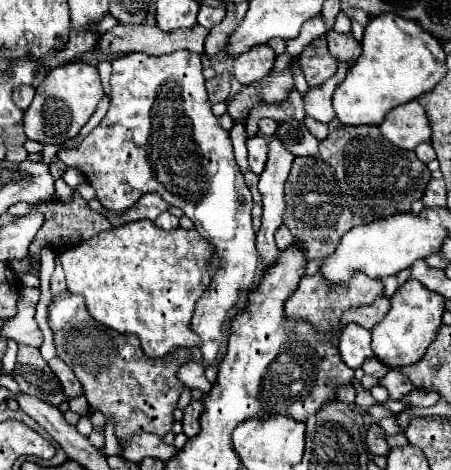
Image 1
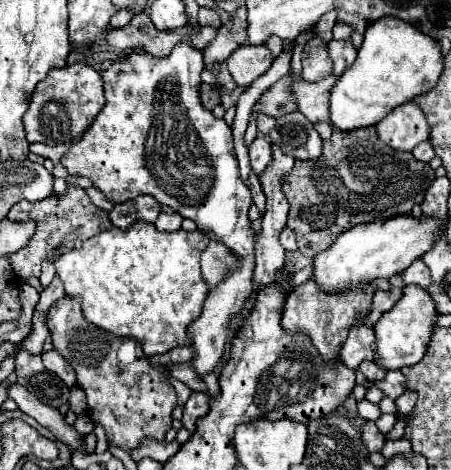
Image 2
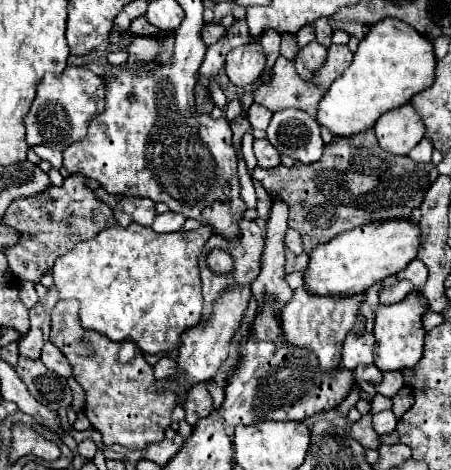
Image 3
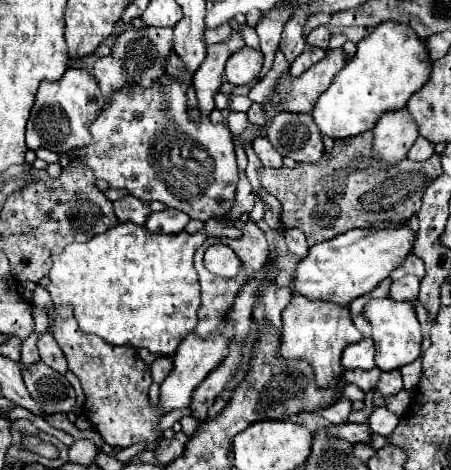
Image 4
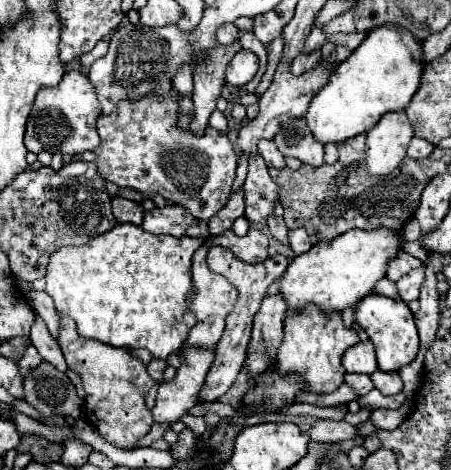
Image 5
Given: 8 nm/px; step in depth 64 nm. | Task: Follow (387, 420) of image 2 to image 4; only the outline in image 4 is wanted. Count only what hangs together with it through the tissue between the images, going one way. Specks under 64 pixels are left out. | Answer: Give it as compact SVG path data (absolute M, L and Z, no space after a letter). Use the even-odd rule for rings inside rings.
M380 406L380 408L376 408L374 412L372 412L372 416L370 416L370 428L372 428L372 432L376 432L376 434L382 434L382 436L388 436L396 426L398 426L398 422L400 422L400 416L396 416L394 412L390 412L388 408L384 408L384 406Z

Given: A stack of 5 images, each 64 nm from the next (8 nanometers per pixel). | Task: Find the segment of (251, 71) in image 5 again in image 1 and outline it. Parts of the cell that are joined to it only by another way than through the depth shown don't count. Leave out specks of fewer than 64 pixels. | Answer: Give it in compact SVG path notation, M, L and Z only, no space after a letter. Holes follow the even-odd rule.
M268 44L250 48L234 58L234 66L232 66L234 78L244 86L258 82L258 80L266 78L268 72L272 70L274 58L276 58L276 54Z

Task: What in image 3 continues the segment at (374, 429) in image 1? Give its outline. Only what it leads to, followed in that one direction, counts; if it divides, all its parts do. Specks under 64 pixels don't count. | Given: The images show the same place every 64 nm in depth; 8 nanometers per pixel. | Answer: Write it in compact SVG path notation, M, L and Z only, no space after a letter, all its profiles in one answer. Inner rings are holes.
M364 414L356 424L352 424L352 428L346 430L348 436L352 436L356 442L360 442L364 448L378 448L378 434L372 428L372 414Z

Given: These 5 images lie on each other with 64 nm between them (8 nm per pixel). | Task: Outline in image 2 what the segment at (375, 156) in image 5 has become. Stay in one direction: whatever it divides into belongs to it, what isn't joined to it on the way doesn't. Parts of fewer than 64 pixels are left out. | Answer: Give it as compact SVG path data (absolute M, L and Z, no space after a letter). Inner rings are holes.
M406 102L382 118L376 124L376 132L378 138L392 150L412 152L416 144L428 140L430 126L424 112L414 102Z

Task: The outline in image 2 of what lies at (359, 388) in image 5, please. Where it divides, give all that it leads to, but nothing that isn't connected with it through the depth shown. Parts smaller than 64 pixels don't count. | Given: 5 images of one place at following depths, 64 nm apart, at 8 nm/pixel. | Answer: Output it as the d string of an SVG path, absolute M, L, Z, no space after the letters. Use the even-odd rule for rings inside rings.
M364 362L364 364L360 364L358 370L360 370L370 382L378 382L378 380L382 380L382 378L386 376L386 370L378 368L374 362Z

